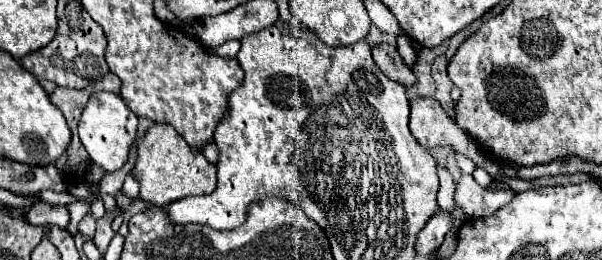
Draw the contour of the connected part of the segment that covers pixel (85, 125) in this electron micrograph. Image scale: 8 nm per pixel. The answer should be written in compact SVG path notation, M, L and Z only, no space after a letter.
M97 91L91 95L81 115L79 137L95 165L103 167L105 171L117 171L125 165L131 145L137 137L137 115L127 107L121 95L111 91Z

